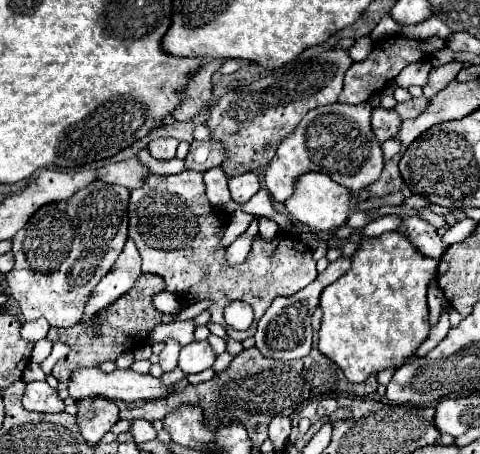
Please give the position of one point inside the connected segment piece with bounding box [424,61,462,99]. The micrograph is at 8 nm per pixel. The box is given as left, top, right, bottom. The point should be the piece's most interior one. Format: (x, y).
(440, 76)

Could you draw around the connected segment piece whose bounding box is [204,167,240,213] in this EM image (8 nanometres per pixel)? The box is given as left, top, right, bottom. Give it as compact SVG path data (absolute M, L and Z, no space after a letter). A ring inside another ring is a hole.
M212 167L204 173L204 185L206 185L206 197L212 207L234 213L240 205L232 201L228 193L228 175L220 167Z

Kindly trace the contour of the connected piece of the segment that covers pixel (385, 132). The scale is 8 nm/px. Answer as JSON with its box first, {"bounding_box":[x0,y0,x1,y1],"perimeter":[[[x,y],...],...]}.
{"bounding_box":[372,107,402,141],"perimeter":[[[376,107],[372,111],[372,131],[378,141],[394,139],[396,133],[400,131],[400,125],[402,125],[402,119],[394,109]]]}

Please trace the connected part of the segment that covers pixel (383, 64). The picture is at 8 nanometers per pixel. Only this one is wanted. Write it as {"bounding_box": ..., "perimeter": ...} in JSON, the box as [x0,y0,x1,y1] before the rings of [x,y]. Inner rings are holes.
{"bounding_box":[338,35,444,105],"perimeter":[[[402,35],[392,37],[392,39],[386,39],[386,41],[378,43],[378,45],[374,45],[372,53],[364,61],[354,63],[348,69],[348,73],[344,77],[344,89],[342,89],[342,93],[338,97],[338,101],[340,103],[350,103],[350,105],[358,105],[358,103],[368,101],[370,95],[374,95],[376,91],[382,91],[388,81],[392,81],[394,77],[398,77],[398,73],[406,65],[410,65],[410,63],[414,63],[418,59],[420,61],[428,61],[430,55],[436,53],[438,49],[442,49],[442,47],[444,47],[444,41],[438,39],[438,37],[428,39],[428,41],[414,41],[414,39],[406,39]]]}

